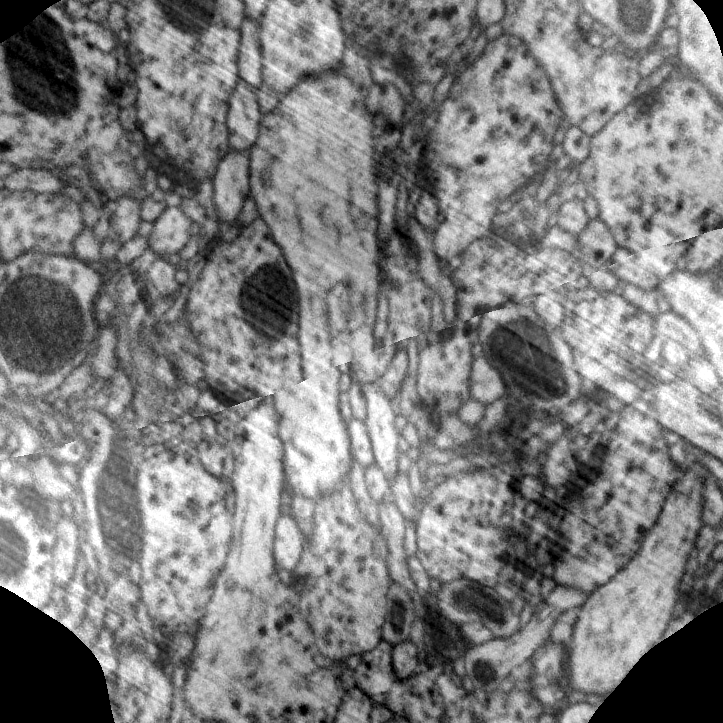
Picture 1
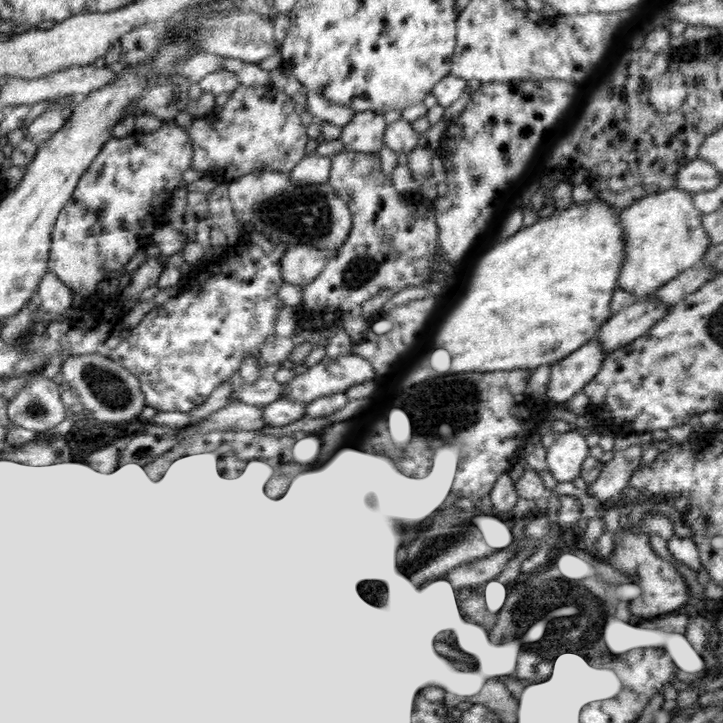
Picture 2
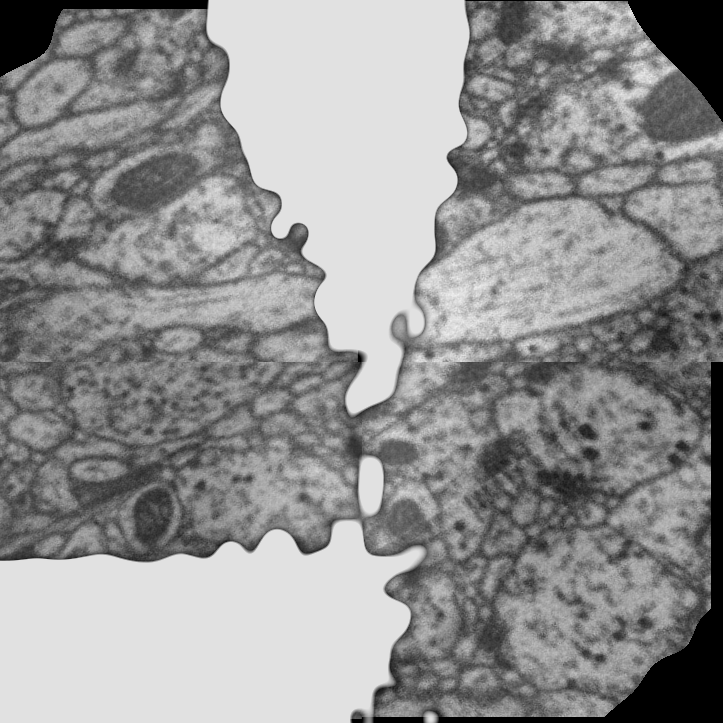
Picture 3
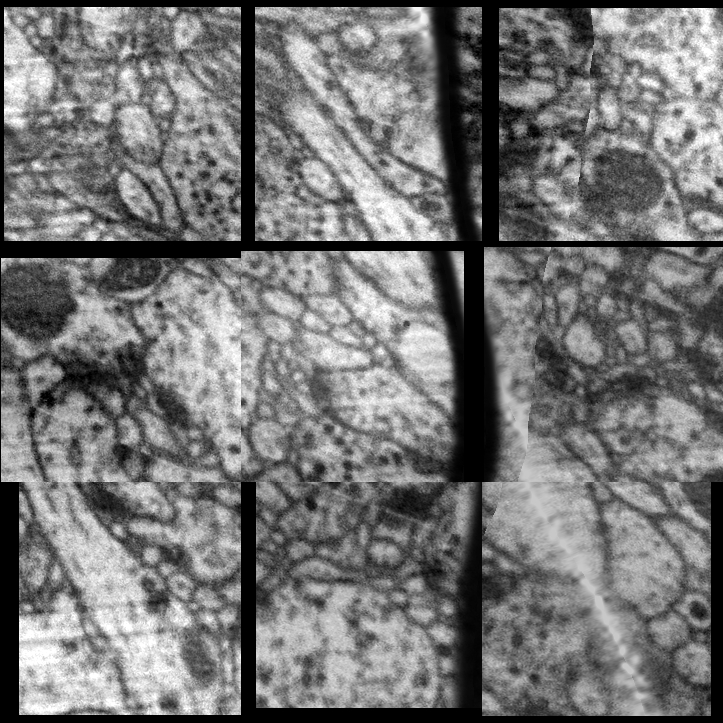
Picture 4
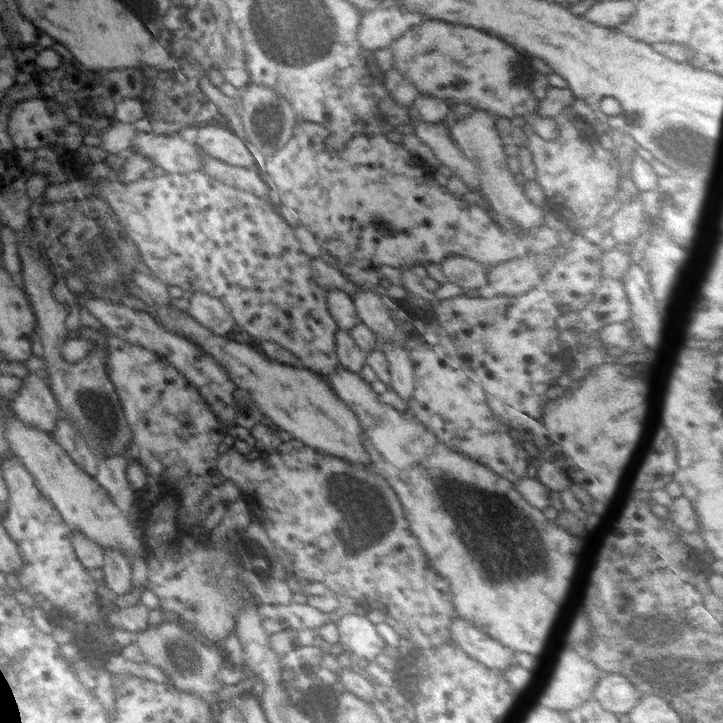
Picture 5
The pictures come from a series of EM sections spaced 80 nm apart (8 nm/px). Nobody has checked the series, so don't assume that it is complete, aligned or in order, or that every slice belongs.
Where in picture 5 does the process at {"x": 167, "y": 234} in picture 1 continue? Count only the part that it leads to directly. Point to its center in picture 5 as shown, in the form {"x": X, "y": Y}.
{"x": 358, "y": 635}

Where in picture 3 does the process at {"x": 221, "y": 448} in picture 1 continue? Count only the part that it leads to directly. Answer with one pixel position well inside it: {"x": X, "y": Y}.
{"x": 234, "y": 265}

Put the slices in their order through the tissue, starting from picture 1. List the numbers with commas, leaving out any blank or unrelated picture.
1, 2, 3, 4, 5

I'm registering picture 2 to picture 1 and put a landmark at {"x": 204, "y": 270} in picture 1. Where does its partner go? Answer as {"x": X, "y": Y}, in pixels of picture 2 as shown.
{"x": 506, "y": 449}

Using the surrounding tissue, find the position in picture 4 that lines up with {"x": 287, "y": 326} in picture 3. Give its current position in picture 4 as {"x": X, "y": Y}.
{"x": 361, "y": 264}

